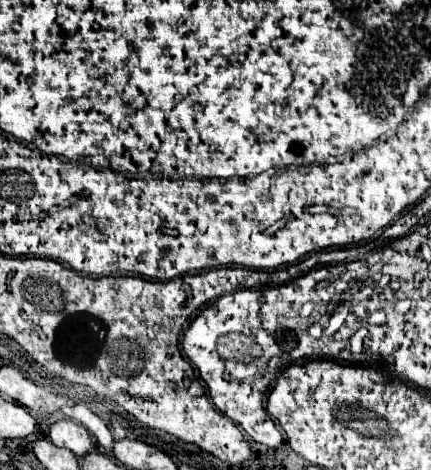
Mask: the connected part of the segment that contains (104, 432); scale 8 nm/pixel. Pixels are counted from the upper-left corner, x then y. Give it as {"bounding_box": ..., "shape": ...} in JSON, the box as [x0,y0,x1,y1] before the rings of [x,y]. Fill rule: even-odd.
{"bounding_box":[70,405,114,451],"shape":[[[74,405],[74,407],[70,409],[70,417],[76,419],[78,423],[82,423],[82,425],[96,437],[96,441],[98,441],[106,451],[112,449],[114,437],[112,437],[110,429],[104,425],[104,421],[102,421],[96,413],[92,413],[90,409],[86,409],[84,405]]]}

